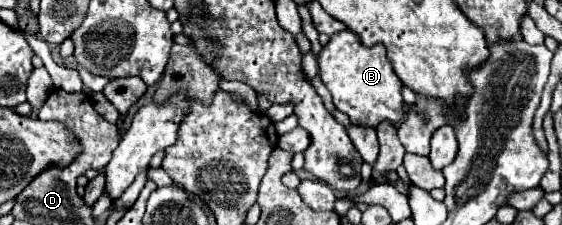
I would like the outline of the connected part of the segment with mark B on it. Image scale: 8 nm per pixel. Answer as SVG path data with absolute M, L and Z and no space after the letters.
M348 29L330 37L330 43L322 47L318 57L320 77L332 93L334 107L346 113L352 125L376 129L382 121L398 125L404 121L402 81L394 73L384 45L364 47L360 37Z

